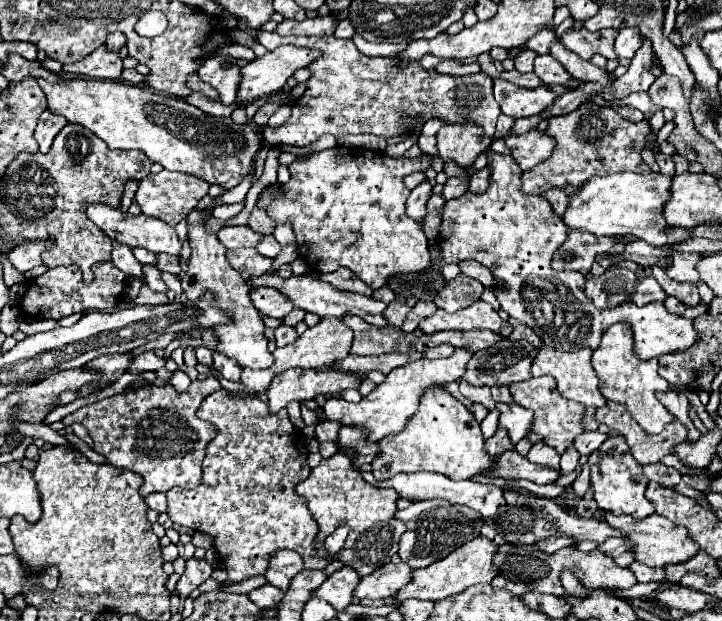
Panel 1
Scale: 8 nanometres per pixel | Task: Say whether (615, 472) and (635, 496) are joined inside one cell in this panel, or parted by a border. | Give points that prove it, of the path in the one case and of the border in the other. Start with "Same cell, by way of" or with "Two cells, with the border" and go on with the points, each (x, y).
Same cell, by way of (623, 484)

